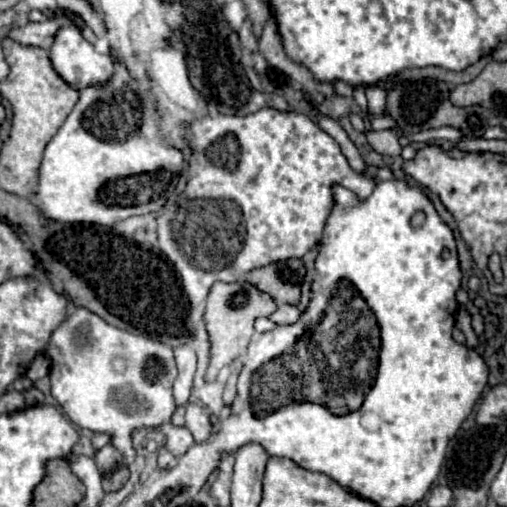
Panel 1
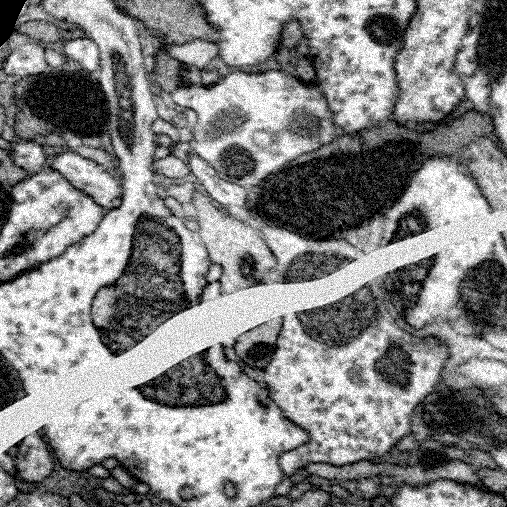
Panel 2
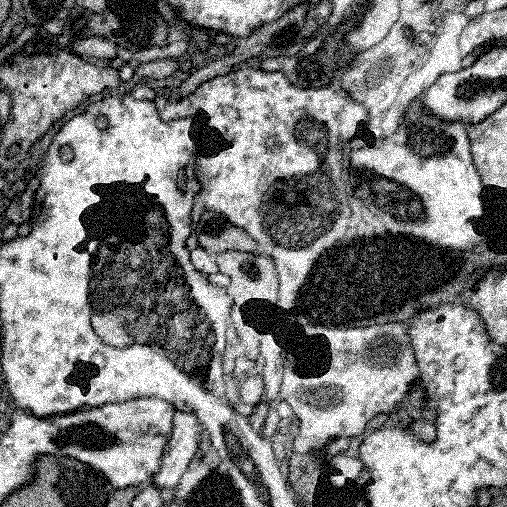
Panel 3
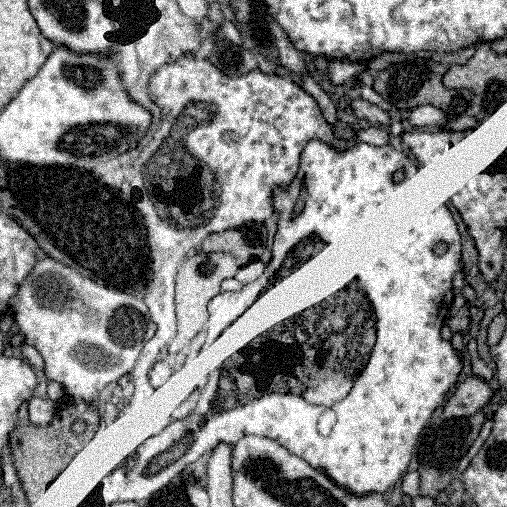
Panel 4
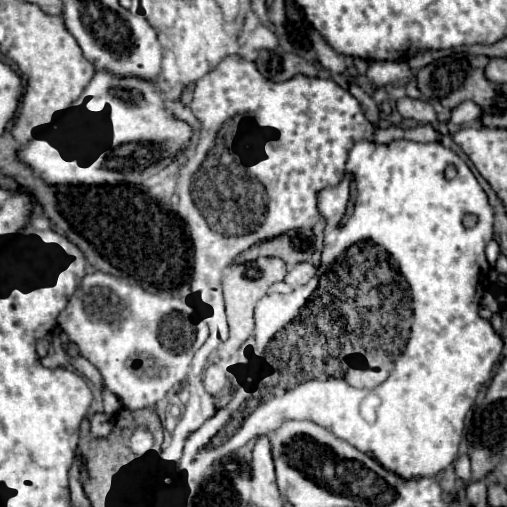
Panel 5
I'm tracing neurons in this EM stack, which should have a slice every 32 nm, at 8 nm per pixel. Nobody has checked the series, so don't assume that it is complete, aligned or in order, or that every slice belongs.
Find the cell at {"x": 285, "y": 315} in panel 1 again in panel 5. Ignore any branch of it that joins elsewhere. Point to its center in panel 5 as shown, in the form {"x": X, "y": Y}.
{"x": 301, "y": 274}

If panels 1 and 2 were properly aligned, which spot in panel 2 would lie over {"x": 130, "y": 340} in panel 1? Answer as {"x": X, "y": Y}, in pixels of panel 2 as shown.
{"x": 276, "y": 161}

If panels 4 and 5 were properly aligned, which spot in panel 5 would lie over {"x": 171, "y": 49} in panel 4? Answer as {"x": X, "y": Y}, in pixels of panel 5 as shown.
{"x": 211, "y": 58}

